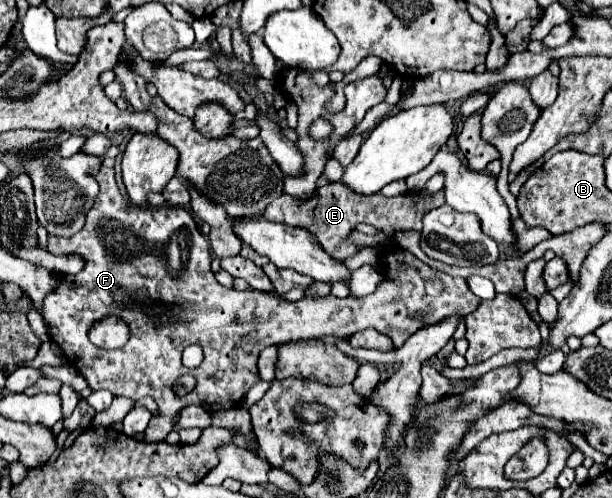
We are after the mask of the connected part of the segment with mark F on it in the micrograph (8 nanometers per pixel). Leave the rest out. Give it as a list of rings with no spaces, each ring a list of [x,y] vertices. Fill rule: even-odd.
[[[108,167],[100,169],[100,177],[96,179],[100,181],[100,193],[96,205],[88,211],[84,229],[70,239],[48,237],[48,251],[52,255],[78,253],[86,259],[86,267],[78,275],[60,277],[58,289],[42,301],[42,315],[48,323],[50,339],[64,351],[66,361],[82,373],[94,391],[108,389],[114,395],[134,393],[124,397],[132,401],[152,397],[158,403],[158,415],[152,417],[144,431],[144,441],[164,441],[174,429],[172,421],[184,405],[194,403],[208,413],[238,407],[250,387],[260,381],[258,357],[268,345],[322,335],[350,337],[372,327],[388,335],[396,347],[402,347],[424,325],[432,325],[454,313],[466,315],[466,339],[470,343],[466,351],[468,365],[486,361],[508,347],[526,349],[542,341],[538,325],[518,297],[498,293],[492,301],[480,303],[480,297],[468,289],[466,279],[436,271],[416,255],[400,249],[388,249],[380,255],[380,269],[386,269],[386,279],[372,295],[362,299],[336,299],[326,295],[288,303],[278,295],[262,291],[226,289],[210,269],[212,251],[208,239],[184,207],[146,209],[128,203],[118,191],[114,169]],[[132,235],[146,247],[134,255],[128,253]],[[172,237],[186,237],[186,255],[182,255],[184,261],[180,261],[180,267],[168,267],[166,249]],[[104,315],[122,315],[128,321],[132,333],[124,349],[102,351],[90,343],[88,329]],[[470,319],[476,321],[470,325]],[[192,343],[204,349],[204,361],[198,369],[186,369],[180,363],[184,347]],[[184,373],[196,379],[196,389],[180,397],[174,393],[174,383]]]

